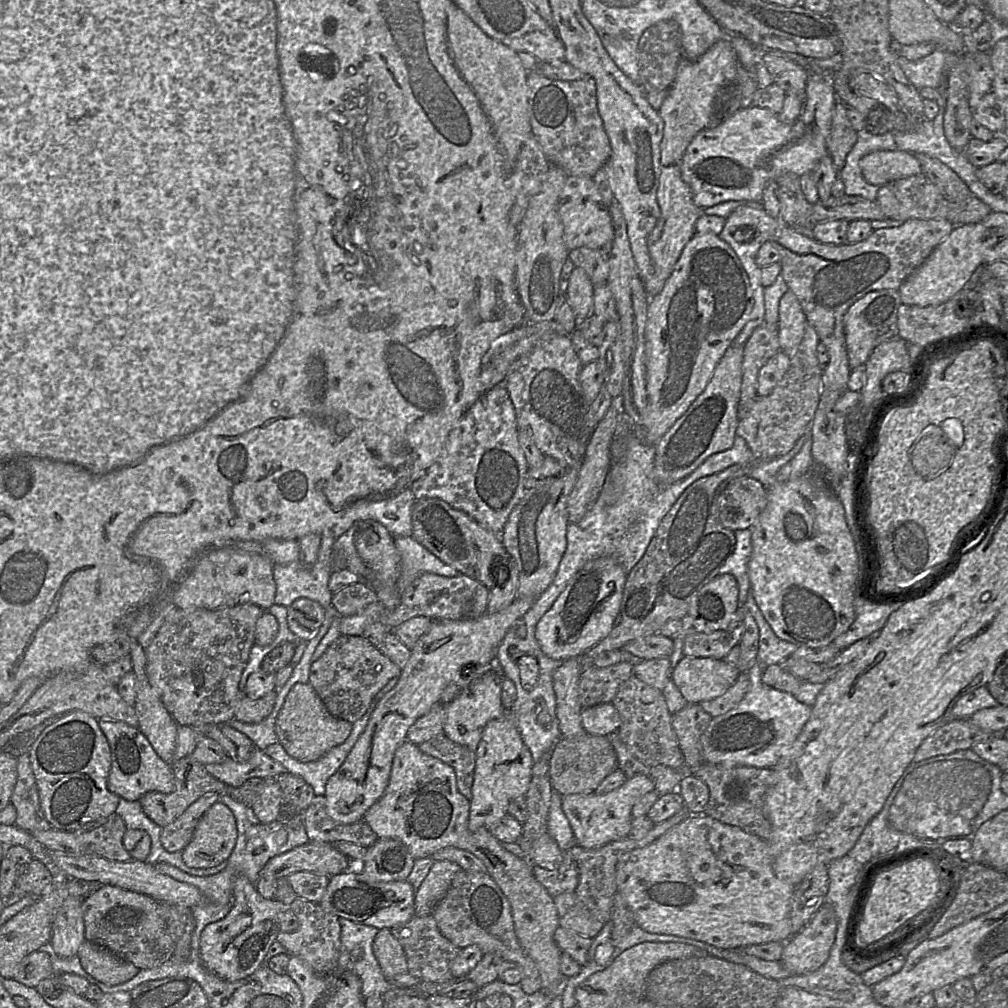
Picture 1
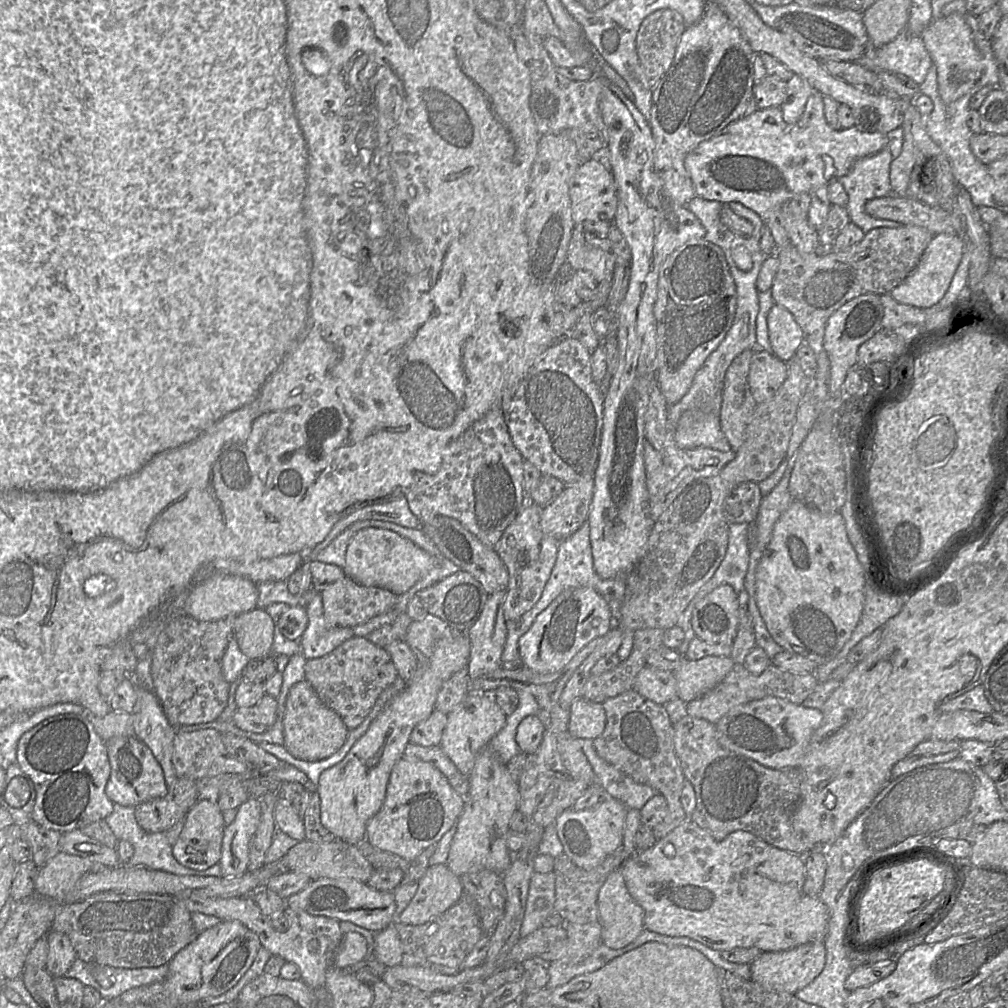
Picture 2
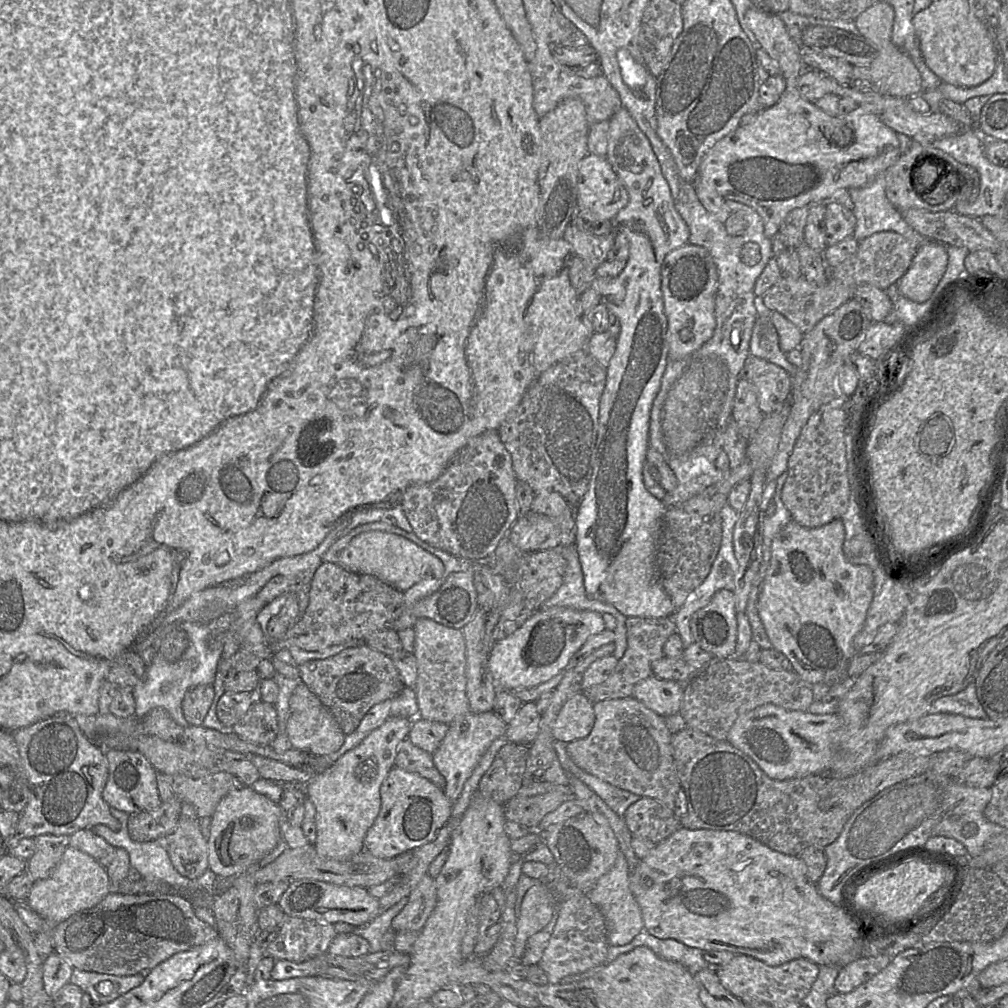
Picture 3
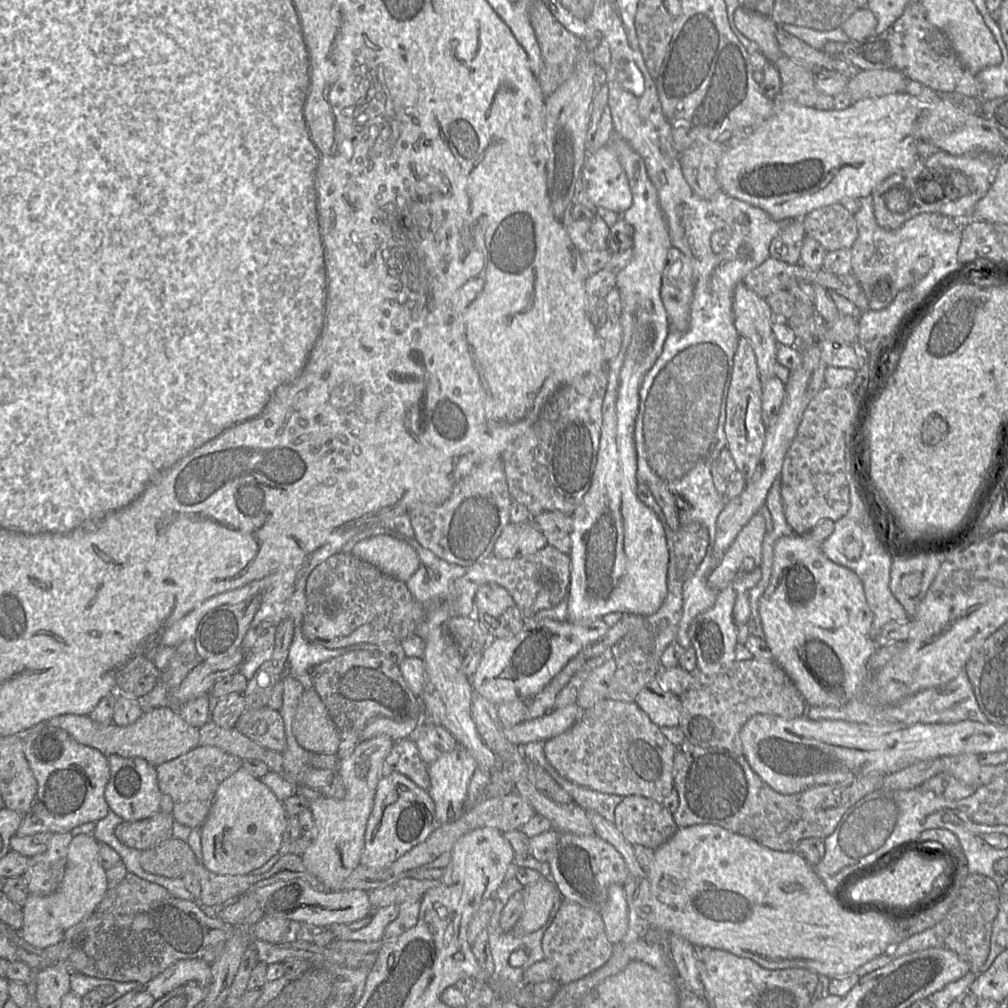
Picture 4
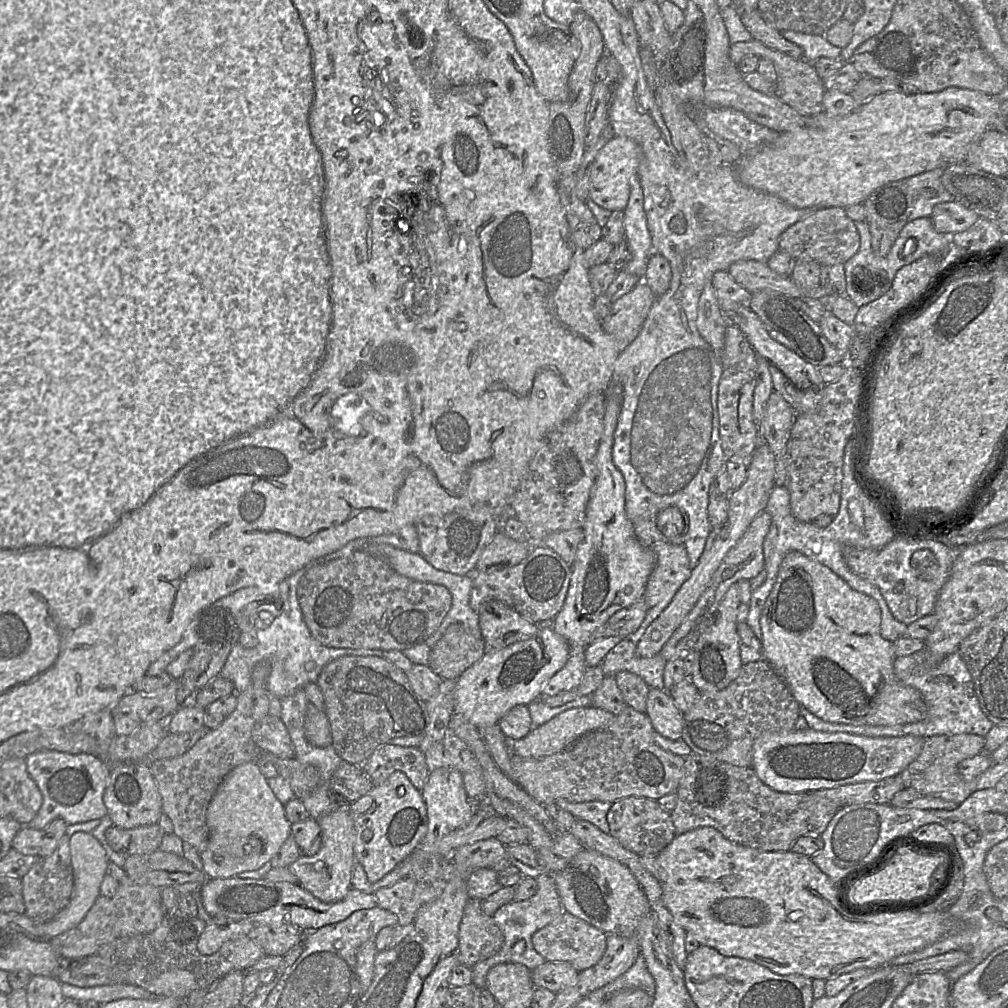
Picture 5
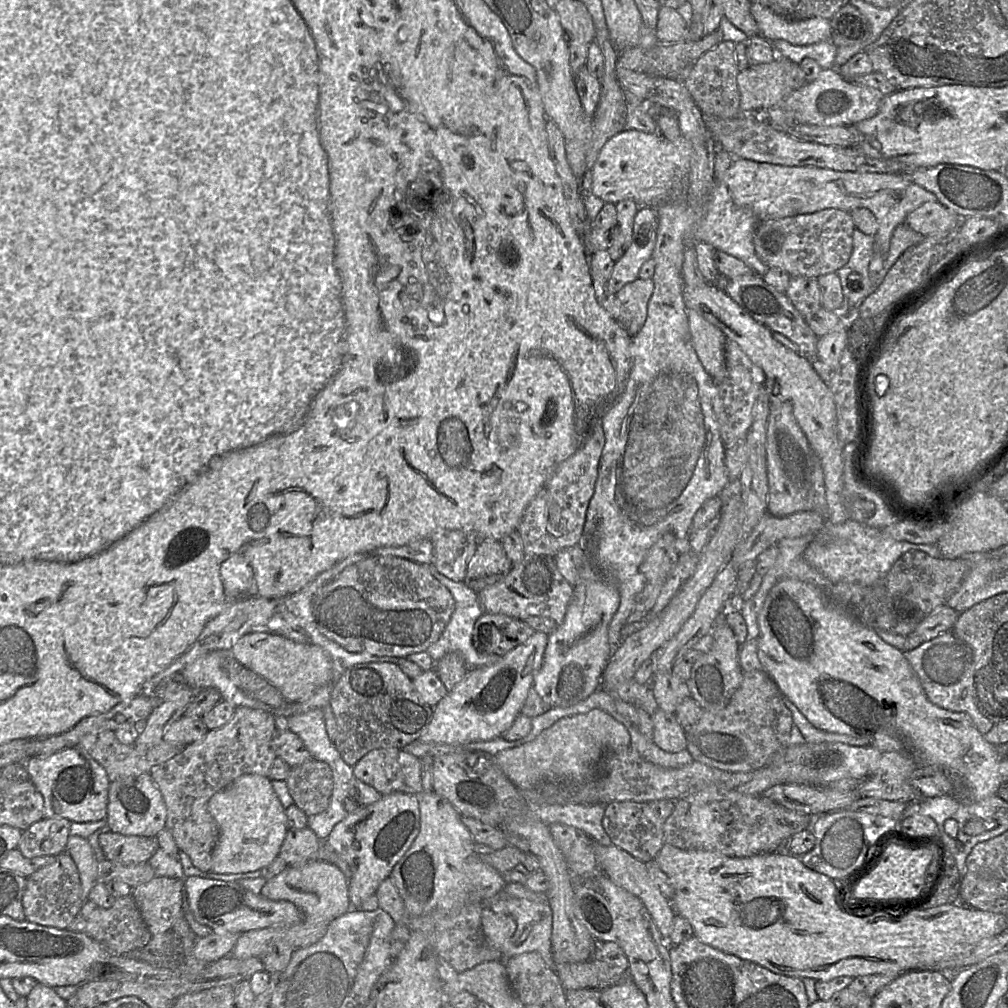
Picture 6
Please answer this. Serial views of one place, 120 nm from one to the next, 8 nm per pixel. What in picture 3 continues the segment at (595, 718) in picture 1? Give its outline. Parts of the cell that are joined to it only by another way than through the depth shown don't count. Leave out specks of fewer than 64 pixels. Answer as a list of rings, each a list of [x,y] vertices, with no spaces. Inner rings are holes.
[[[578,692],[562,706],[552,725],[552,734],[555,741],[569,743],[586,738],[592,731],[594,722],[593,704],[582,692]]]

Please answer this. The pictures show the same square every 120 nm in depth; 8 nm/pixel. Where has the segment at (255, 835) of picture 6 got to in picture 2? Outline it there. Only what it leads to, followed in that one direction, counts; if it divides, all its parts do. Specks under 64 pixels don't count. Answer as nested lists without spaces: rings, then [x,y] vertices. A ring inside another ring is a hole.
[[[248,798],[236,810],[232,823],[224,828],[219,865],[224,878],[238,877],[247,871],[250,843],[258,827],[260,803]]]

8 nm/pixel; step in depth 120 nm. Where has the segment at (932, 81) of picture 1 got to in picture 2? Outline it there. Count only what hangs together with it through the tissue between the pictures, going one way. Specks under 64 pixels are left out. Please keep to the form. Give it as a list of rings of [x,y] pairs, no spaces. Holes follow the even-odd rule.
[[[906,30],[880,49],[868,48],[858,63],[873,72],[905,76],[919,86],[933,64],[921,37],[912,36]]]

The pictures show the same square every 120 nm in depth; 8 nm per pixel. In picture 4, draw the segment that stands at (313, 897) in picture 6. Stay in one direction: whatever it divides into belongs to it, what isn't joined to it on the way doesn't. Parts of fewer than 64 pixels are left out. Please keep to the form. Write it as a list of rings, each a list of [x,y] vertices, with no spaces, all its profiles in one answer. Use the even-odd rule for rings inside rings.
[[[387,735],[360,741],[349,756],[340,759],[338,773],[345,787],[344,798],[319,795],[310,801],[309,809],[317,834],[301,859],[306,869],[328,891],[340,891],[345,879],[359,865],[367,820],[373,808],[377,783],[382,777],[381,768],[393,745],[394,741]]]

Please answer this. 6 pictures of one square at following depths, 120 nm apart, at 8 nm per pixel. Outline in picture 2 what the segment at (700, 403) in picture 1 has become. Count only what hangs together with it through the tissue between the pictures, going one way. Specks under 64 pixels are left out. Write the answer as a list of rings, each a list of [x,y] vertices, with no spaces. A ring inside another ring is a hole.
[[[699,408],[686,410],[679,418],[675,427],[675,442],[680,449],[712,448],[721,452],[728,452],[731,446],[722,431],[719,412],[704,412]]]

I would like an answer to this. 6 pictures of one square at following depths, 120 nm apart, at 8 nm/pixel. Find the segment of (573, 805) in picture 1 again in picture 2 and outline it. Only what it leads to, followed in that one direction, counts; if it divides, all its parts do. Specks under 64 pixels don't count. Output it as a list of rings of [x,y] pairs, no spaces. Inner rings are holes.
[[[604,796],[596,805],[581,811],[572,808],[561,812],[555,819],[558,838],[570,860],[584,870],[598,866],[609,854],[622,846],[623,826],[627,808],[617,799]]]

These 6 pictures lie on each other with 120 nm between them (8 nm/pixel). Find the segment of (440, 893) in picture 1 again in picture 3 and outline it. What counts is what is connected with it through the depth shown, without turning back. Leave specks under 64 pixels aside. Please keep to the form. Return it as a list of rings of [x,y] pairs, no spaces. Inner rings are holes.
[[[426,873],[408,895],[407,904],[392,919],[391,929],[419,932],[435,908],[437,892],[434,878]]]

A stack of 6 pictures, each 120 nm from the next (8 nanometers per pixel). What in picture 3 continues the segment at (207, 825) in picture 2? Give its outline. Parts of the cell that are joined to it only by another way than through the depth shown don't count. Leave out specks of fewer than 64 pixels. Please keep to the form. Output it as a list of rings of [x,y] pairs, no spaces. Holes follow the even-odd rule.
[[[180,817],[167,849],[176,871],[188,879],[199,878],[208,868],[208,843],[197,819]]]

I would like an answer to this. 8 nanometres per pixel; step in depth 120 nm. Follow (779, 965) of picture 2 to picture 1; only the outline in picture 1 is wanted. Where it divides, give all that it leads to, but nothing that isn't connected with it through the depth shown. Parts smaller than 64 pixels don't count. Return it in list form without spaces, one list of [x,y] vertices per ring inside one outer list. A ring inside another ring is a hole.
[[[824,904],[799,933],[784,943],[780,963],[791,976],[818,970],[829,957],[836,930],[835,911]]]

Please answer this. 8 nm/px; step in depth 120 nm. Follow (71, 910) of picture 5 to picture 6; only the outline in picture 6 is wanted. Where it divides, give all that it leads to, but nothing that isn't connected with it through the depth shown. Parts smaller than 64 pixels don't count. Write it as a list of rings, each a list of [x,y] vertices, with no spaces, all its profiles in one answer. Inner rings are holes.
[[[69,836],[65,851],[74,861],[81,882],[81,900],[87,901],[88,895],[97,883],[98,861],[88,839],[80,836]]]

